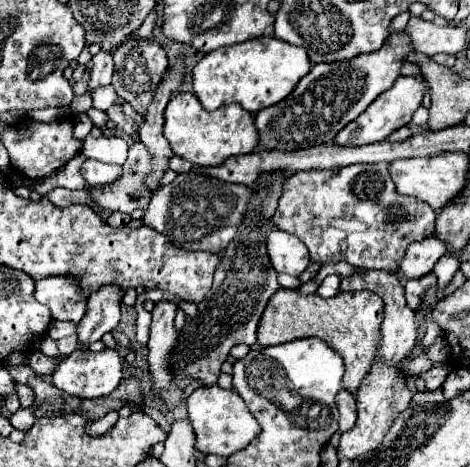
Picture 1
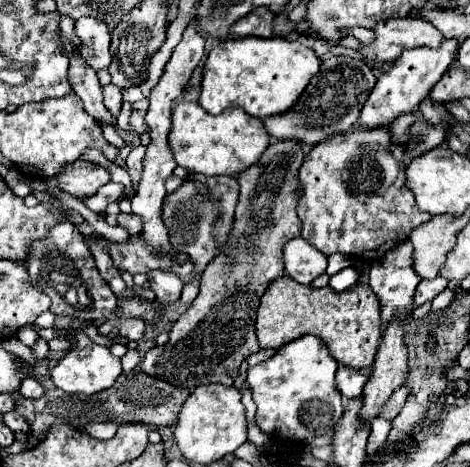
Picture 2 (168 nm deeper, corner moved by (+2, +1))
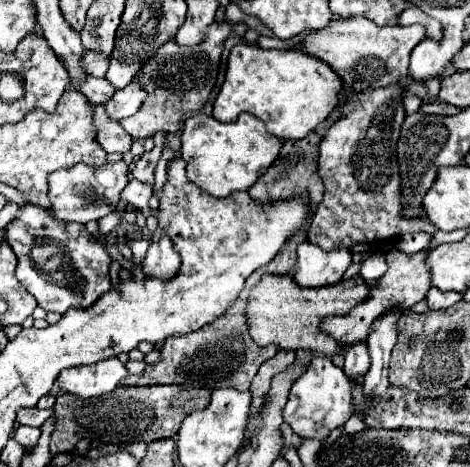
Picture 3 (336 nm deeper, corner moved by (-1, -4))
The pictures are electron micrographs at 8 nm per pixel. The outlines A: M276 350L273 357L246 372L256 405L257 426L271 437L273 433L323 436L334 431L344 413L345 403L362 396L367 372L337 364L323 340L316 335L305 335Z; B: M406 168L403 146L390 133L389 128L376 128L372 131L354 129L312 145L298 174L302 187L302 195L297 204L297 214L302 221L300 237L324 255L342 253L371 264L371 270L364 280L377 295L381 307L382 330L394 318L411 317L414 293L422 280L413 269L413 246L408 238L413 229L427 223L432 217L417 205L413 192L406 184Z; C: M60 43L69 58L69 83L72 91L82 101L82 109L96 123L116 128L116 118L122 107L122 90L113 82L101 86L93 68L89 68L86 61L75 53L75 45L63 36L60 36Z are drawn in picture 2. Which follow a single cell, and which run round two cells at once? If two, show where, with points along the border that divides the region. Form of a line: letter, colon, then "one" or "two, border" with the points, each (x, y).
A: two, border (340, 366), (335, 371), (335, 383), (345, 402)
B: two, border (407, 240), (402, 240), (376, 261), (370, 263)
C: two, border (102, 86), (103, 104), (115, 118)

